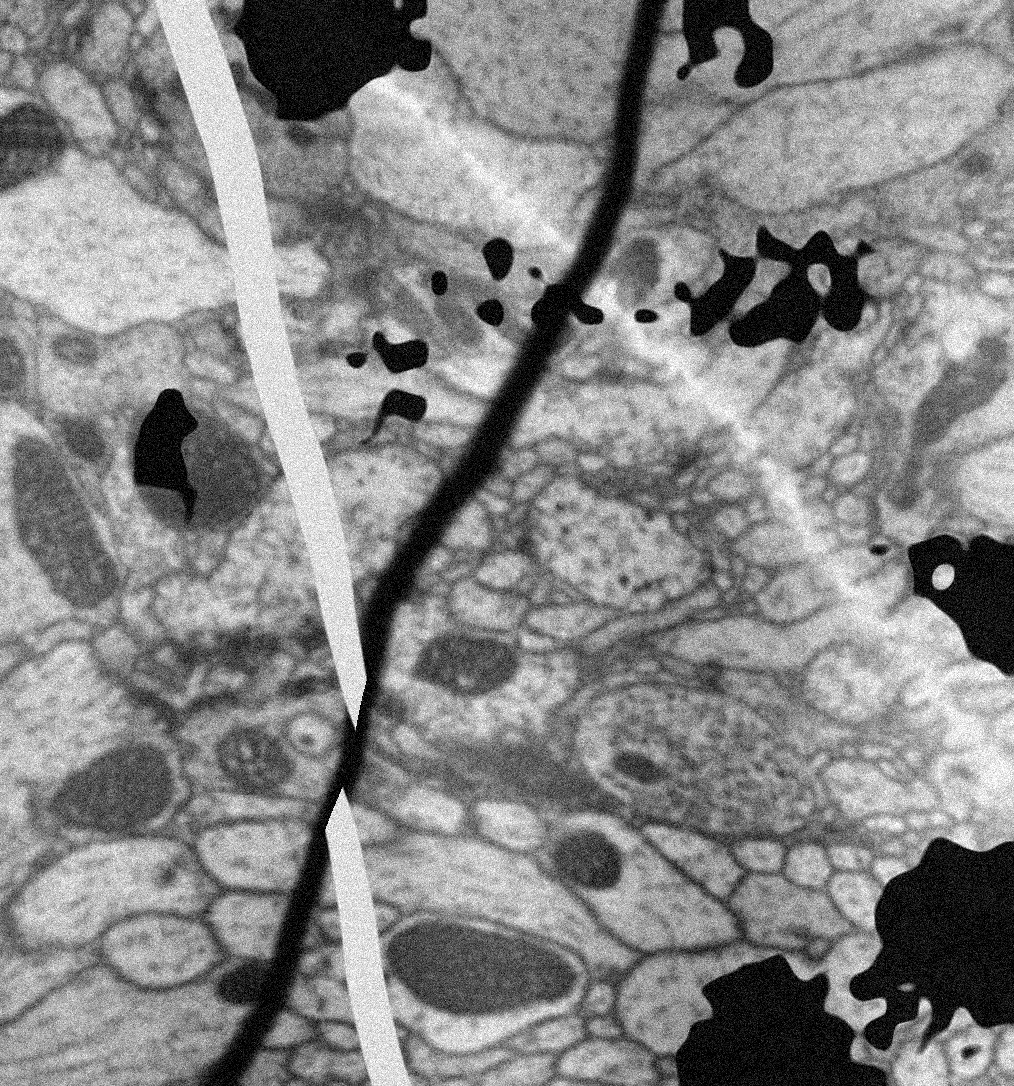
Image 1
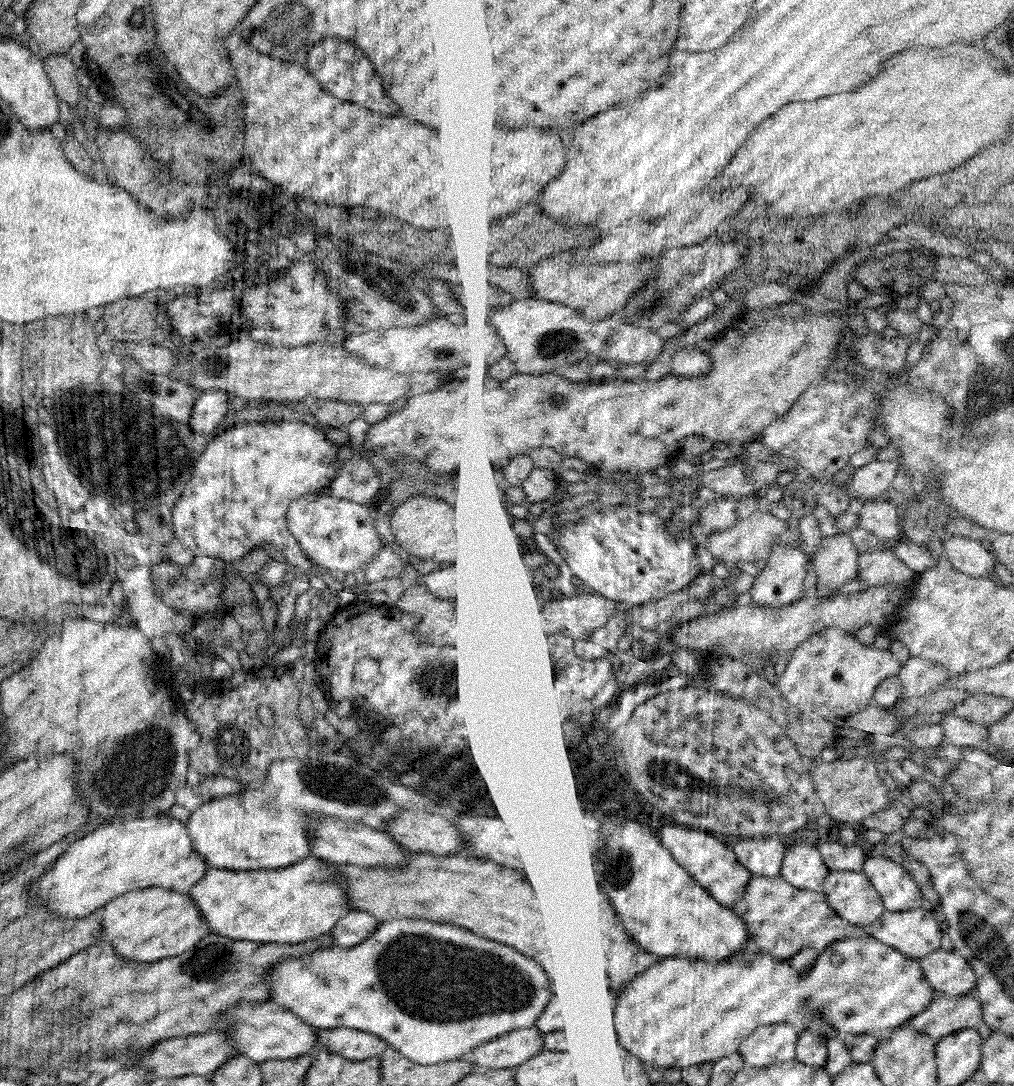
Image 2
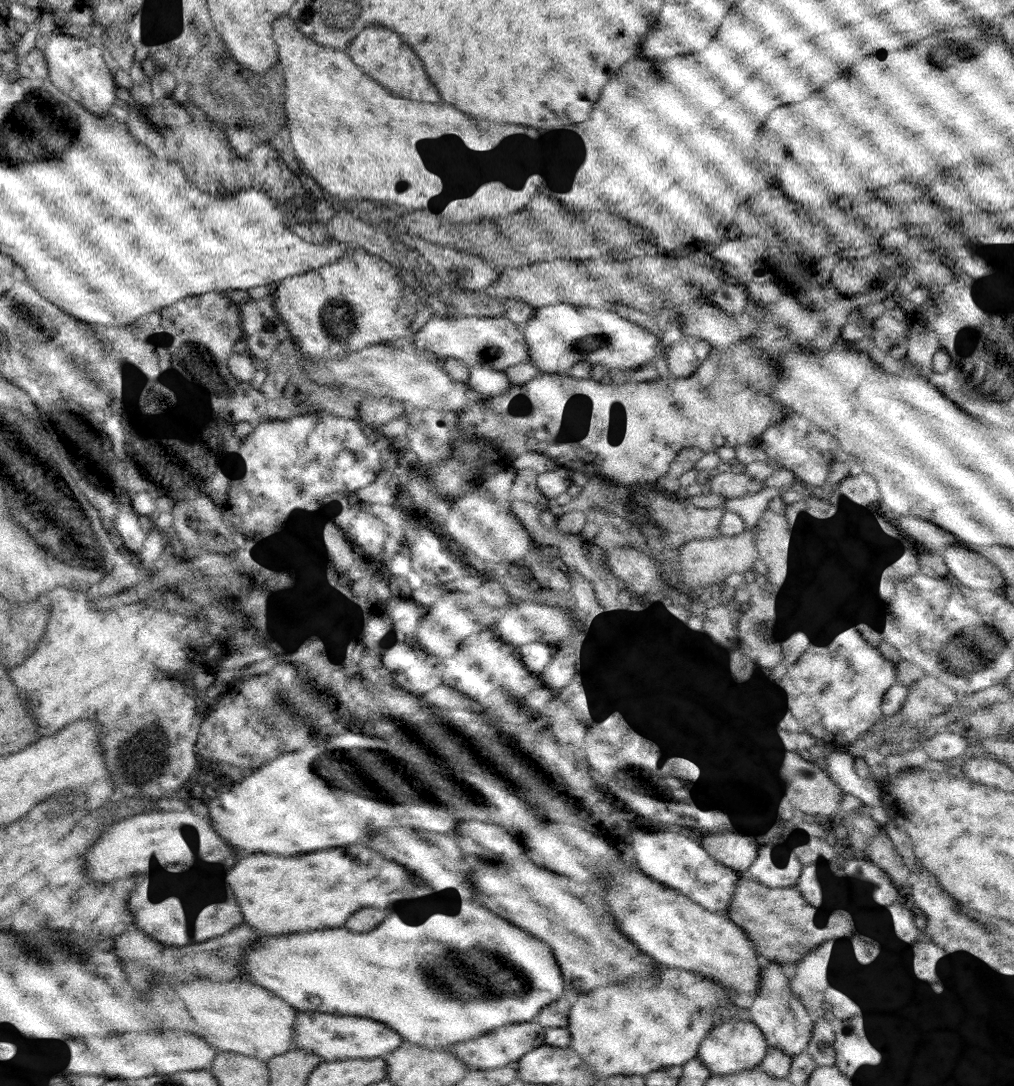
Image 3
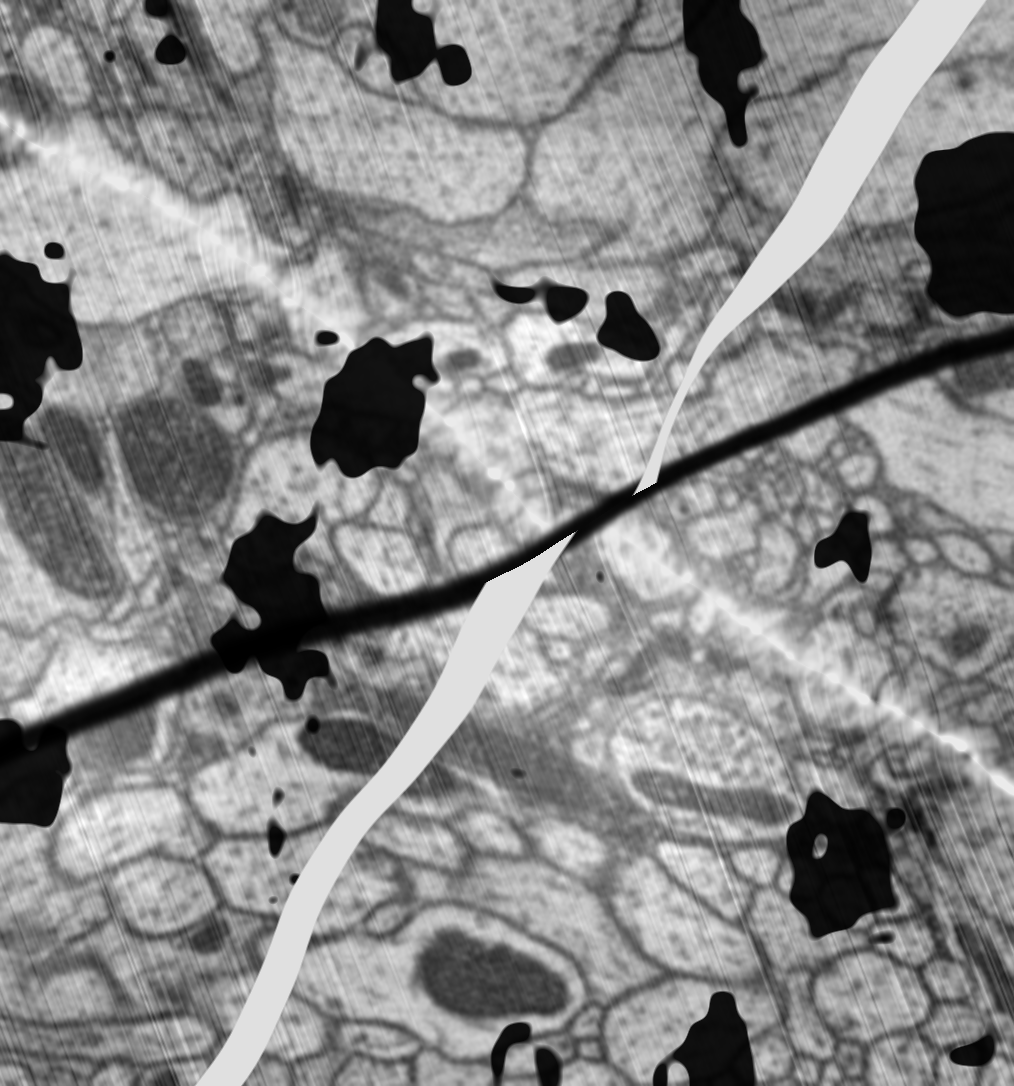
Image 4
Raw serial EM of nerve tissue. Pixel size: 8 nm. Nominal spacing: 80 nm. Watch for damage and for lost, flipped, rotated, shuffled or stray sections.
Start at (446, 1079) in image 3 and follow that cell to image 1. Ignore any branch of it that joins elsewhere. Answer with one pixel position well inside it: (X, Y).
(432, 1065)

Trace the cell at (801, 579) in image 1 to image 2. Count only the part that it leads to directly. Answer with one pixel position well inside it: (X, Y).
(780, 583)

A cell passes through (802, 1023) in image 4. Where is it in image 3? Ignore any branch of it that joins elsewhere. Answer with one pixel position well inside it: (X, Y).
(785, 1022)

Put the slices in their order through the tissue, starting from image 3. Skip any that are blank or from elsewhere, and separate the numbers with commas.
3, 4, 2, 1

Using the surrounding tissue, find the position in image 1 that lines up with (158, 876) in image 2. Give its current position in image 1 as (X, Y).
(171, 896)

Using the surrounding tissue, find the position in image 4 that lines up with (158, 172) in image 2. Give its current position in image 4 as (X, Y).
(195, 161)

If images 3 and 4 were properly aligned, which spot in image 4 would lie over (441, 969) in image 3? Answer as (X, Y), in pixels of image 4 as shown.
(462, 974)

